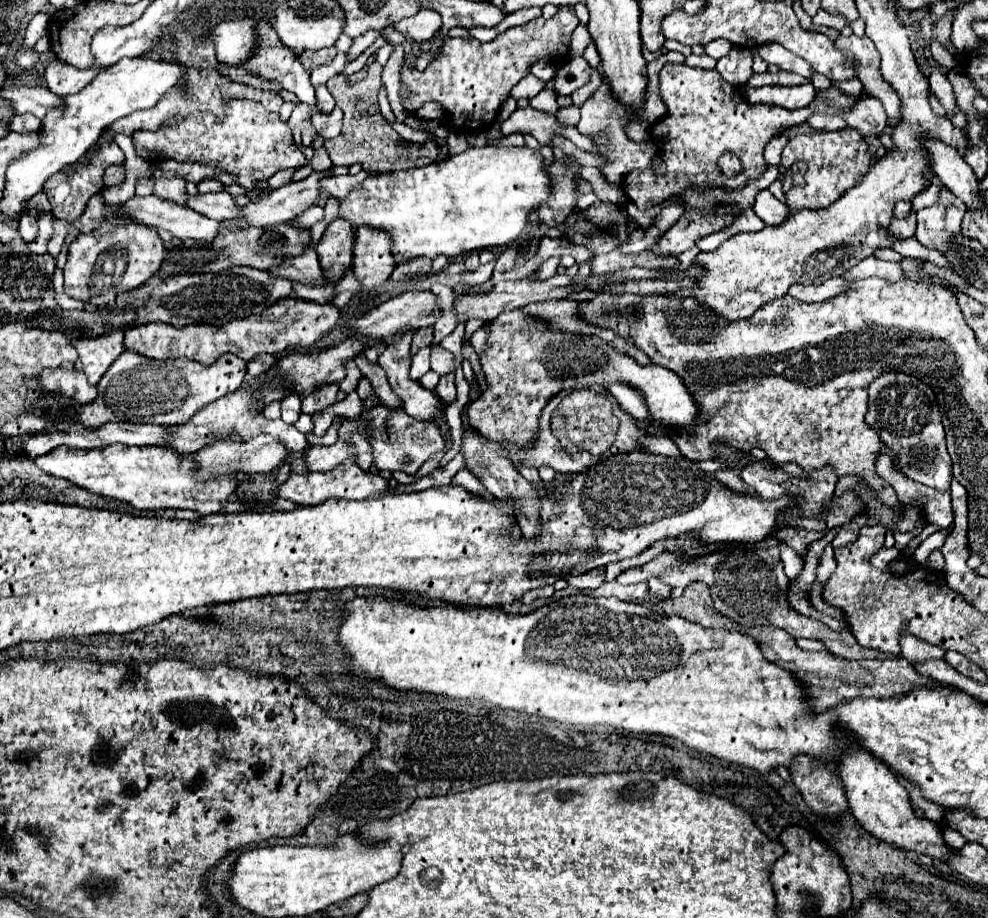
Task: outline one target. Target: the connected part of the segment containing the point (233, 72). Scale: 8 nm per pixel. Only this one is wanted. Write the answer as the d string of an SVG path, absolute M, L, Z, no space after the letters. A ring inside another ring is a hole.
M221 65L217 71L221 75L227 76L235 82L244 83L256 89L275 91L283 98L285 102L292 102L296 105L300 104L298 97L295 94L286 91L276 81L266 80L255 76L245 69L229 67L226 65Z

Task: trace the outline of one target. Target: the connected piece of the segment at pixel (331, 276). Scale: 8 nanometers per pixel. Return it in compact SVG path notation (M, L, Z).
M333 220L325 230L321 242L315 246L319 264L323 268L323 282L339 282L351 266L355 232L343 220Z

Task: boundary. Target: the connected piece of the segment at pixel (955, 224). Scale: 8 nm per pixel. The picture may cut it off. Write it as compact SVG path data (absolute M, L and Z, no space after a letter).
M941 186L937 204L917 212L915 238L926 248L945 253L959 234L965 210L967 206L949 188Z

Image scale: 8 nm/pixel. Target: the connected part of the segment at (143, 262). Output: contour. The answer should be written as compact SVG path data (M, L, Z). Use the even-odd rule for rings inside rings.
M103 222L93 234L79 234L69 244L69 256L65 264L65 294L81 300L89 306L103 308L115 304L117 294L129 292L145 284L159 268L167 250L153 226L143 226L135 222L111 224Z

